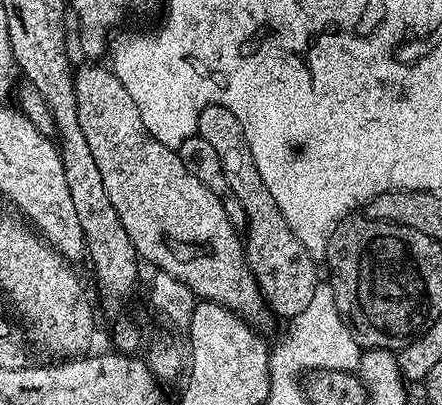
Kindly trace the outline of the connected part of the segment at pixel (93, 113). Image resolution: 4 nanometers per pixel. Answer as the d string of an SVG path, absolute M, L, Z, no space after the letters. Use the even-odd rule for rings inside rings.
M78 66L73 84L75 105L79 109L79 129L95 157L95 165L99 165L107 197L111 205L115 205L115 213L119 213L119 221L123 221L123 228L138 258L181 281L192 290L196 298L221 304L250 326L264 329L271 320L269 305L250 271L244 240L238 228L231 225L221 195L199 181L199 177L195 177L195 173L183 165L174 148L163 145L163 141L155 141L155 137L147 133L147 125L143 125L143 117L139 117L139 108L135 106L131 93L123 89L123 81L119 81L119 77L115 77L108 66Z

